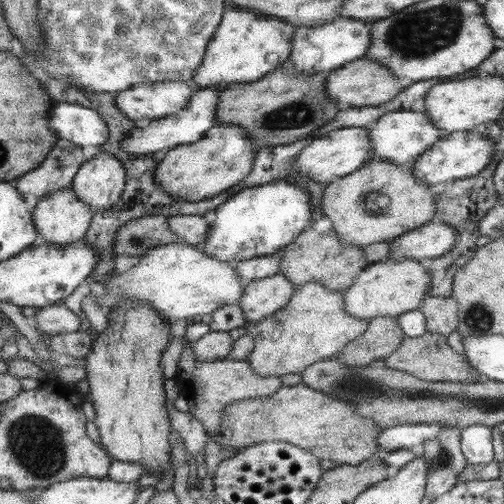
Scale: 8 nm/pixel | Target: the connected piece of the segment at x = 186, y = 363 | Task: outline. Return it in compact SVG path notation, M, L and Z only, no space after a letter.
M186 345L177 362L177 372L174 377L181 396L188 405L188 414L201 422L204 432L213 436L218 432L219 418L223 410L235 402L247 399L271 397L281 388L279 377L261 378L255 375L246 361L231 358L213 362L198 362L189 346Z

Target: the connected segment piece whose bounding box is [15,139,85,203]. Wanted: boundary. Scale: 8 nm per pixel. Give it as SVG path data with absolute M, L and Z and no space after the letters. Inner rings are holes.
M60 139L39 169L23 174L15 183L23 198L35 203L51 191L73 186L75 176L84 165L82 146Z

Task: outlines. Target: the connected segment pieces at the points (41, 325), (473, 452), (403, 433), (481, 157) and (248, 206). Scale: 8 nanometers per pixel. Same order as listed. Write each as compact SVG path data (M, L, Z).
M53 303L49 306L37 309L35 314L37 330L51 336L77 332L83 324L83 320L69 308L63 308Z
M473 425L460 430L460 452L467 464L485 464L492 460L490 429L483 425Z
M441 424L395 425L383 429L378 437L378 454L420 446L427 440L436 438L443 429Z
M475 130L454 132L441 137L429 149L423 150L418 158L411 164L414 170L414 178L425 185L439 184L445 180L459 180L475 176L481 173L486 167L487 162L493 156L493 142L487 140L487 136Z
M282 176L255 188L245 188L217 206L215 218L207 224L207 238L199 246L209 257L235 266L242 260L279 252L290 245L307 226L311 218L309 195L295 183Z

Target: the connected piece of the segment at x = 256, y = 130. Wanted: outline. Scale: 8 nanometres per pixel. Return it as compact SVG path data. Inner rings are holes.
M285 61L271 73L267 73L258 81L251 83L233 83L223 89L218 90L217 104L215 104L215 124L234 123L243 127L247 131L247 137L257 145L257 148L263 145L277 146L287 144L308 136L312 131L321 128L324 124L331 122L335 118L338 109L335 101L327 98L325 94L325 78L327 74L323 73L303 73L295 71L291 61Z

